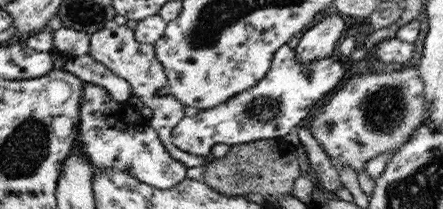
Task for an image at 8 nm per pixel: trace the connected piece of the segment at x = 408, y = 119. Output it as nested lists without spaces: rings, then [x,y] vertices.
[[[408,67],[393,73],[370,74],[361,68],[352,71],[350,77],[340,83],[335,91],[330,93],[322,103],[316,107],[315,115],[309,120],[306,128],[312,136],[325,148],[326,154],[334,162],[338,170],[343,166],[352,167],[356,173],[366,171],[368,161],[382,152],[393,153],[409,141],[421,123],[424,123],[426,107],[424,97],[424,80],[421,79],[417,67]]]

